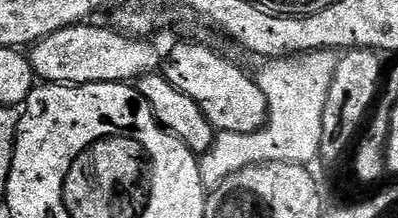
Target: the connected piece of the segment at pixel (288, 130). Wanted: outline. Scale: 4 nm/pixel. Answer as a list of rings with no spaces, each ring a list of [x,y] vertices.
[[[312,51],[301,58],[267,61],[256,79],[266,97],[268,121],[254,133],[217,133],[214,144],[199,157],[205,187],[216,186],[244,167],[274,162],[309,165],[315,161],[320,155],[324,107],[337,59],[333,51]]]

